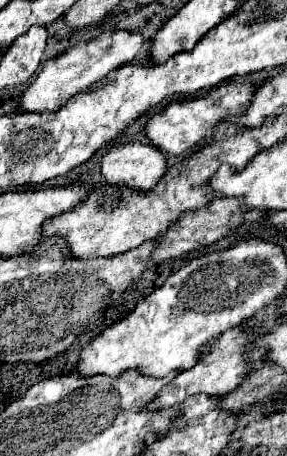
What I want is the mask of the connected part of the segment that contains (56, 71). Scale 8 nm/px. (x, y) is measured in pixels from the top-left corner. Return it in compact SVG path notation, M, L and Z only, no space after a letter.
M103 31L95 39L77 41L71 47L67 47L63 53L45 61L39 75L21 95L19 107L27 113L41 113L41 111L55 113L73 95L87 91L93 83L97 83L99 79L105 79L109 71L131 63L131 59L139 55L141 47L143 47L141 33L129 33L129 31Z

